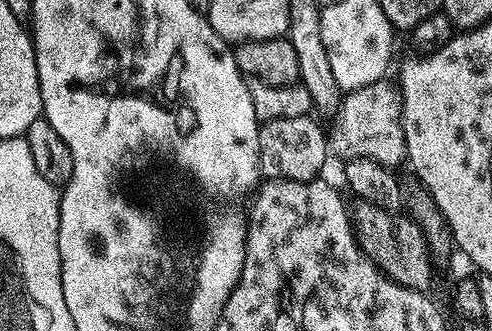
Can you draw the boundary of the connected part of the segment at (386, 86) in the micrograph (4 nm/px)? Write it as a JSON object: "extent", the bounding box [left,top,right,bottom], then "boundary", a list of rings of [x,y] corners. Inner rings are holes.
{"extent":[327,80,407,167],"boundary":[[[394,80],[369,83],[369,87],[352,89],[344,96],[335,116],[330,118],[327,143],[332,154],[346,163],[353,159],[373,159],[388,167],[403,165],[407,144],[403,134],[403,94]]]}

